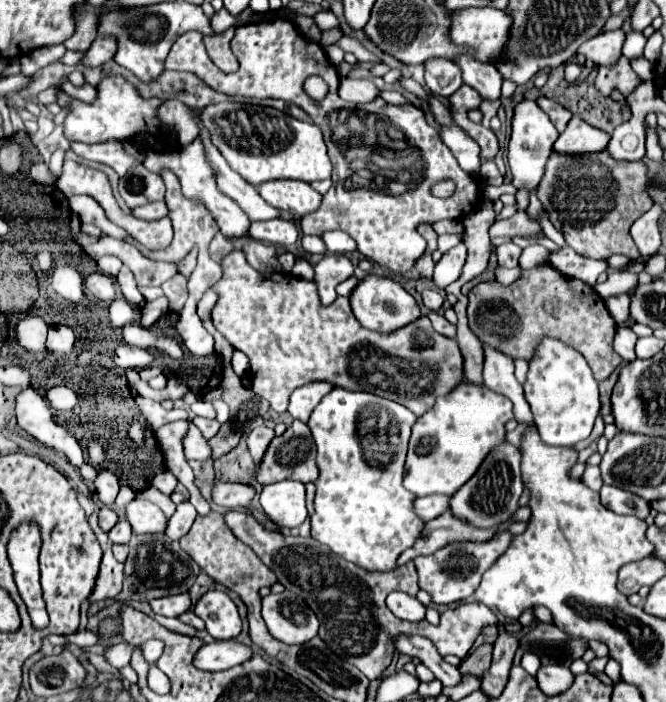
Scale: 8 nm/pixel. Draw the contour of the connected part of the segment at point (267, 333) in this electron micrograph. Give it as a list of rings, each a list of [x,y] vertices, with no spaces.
[[[242,251],[228,253],[220,265],[222,277],[210,287],[218,295],[212,309],[212,323],[234,349],[248,355],[252,391],[268,399],[270,407],[279,413],[287,410],[288,397],[296,387],[310,381],[328,381],[336,387],[368,391],[392,401],[400,401],[400,405],[408,407],[416,417],[420,417],[424,411],[432,409],[438,395],[450,393],[464,381],[464,357],[460,347],[454,339],[436,333],[426,315],[392,331],[390,335],[384,335],[364,329],[356,317],[352,317],[350,301],[346,297],[336,297],[332,305],[322,307],[314,281],[292,275],[284,277],[280,271],[262,275],[248,265]]]

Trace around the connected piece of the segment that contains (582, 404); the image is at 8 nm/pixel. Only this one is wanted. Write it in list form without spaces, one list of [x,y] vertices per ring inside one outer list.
[[[544,339],[530,361],[524,393],[532,407],[540,439],[546,445],[576,445],[592,433],[594,419],[600,413],[598,383],[592,377],[586,359],[576,349],[556,339]]]

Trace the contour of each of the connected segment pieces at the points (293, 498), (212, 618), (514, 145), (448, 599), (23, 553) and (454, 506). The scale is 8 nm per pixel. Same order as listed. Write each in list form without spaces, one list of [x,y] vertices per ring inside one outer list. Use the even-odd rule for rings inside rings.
[[[280,481],[266,485],[260,493],[264,513],[280,527],[298,527],[308,517],[306,489],[300,481]]]
[[[208,591],[194,605],[194,613],[206,623],[206,631],[216,641],[234,639],[242,631],[242,619],[236,603],[224,591]]]
[[[522,99],[514,107],[512,135],[510,135],[510,143],[508,143],[508,165],[512,171],[512,185],[516,185],[516,189],[526,187],[530,191],[538,185],[538,181],[544,175],[546,163],[552,153],[552,145],[556,139],[558,139],[558,131],[554,129],[554,125],[546,117],[546,113],[536,105],[536,101]]]
[[[498,533],[486,543],[476,543],[476,541],[450,543],[450,545],[440,547],[432,555],[416,557],[414,563],[418,569],[418,577],[420,577],[420,589],[428,591],[432,595],[432,601],[438,605],[450,605],[450,603],[472,597],[472,593],[480,585],[484,571],[496,561],[496,557],[500,557],[500,553],[504,553],[510,539],[512,539],[510,533]]]
[[[32,523],[20,525],[18,529],[12,531],[8,541],[8,559],[14,569],[14,581],[28,607],[32,625],[36,629],[44,629],[48,625],[48,611],[40,589],[38,553],[40,553],[40,531],[36,529],[36,525]]]
[[[504,439],[498,447],[494,447],[486,455],[486,459],[478,467],[478,471],[472,475],[472,479],[468,479],[466,485],[460,487],[450,497],[450,509],[452,509],[452,513],[456,513],[456,517],[464,517],[464,521],[472,521],[472,525],[476,525],[476,527],[492,527],[492,525],[498,525],[498,523],[504,523],[510,519],[510,515],[518,509],[518,499],[520,499],[522,491],[524,491],[524,487],[522,487],[522,479],[520,479],[520,451],[516,445],[512,445],[508,439]]]

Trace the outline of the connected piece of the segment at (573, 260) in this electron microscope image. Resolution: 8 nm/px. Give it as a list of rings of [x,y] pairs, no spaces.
[[[564,247],[558,253],[550,255],[550,261],[564,273],[570,277],[580,277],[582,282],[593,287],[596,284],[600,273],[606,272],[606,259],[595,260],[577,254],[570,247]]]

